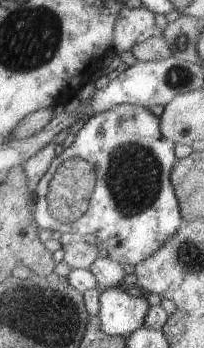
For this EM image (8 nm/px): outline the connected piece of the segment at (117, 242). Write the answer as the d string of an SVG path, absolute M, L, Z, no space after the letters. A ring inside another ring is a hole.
M120 103L90 116L88 121L69 139L64 151L52 159L50 166L34 187L33 213L38 230L58 230L60 234L74 232L83 239L95 240L100 251L106 251L112 261L118 261L120 264L128 263L133 266L142 259L146 259L160 245L164 245L180 229L183 222L181 213L178 211L178 201L169 180L170 169L177 160L174 155L174 146L174 143L162 137L159 119L144 107ZM68 159L86 161L94 173L94 185L88 201L86 201L86 195L80 195L80 201L72 201L72 205L78 205L78 207L72 209L70 217L64 217L64 226L62 226L60 217L50 214L46 197L54 185L52 177L56 169Z

